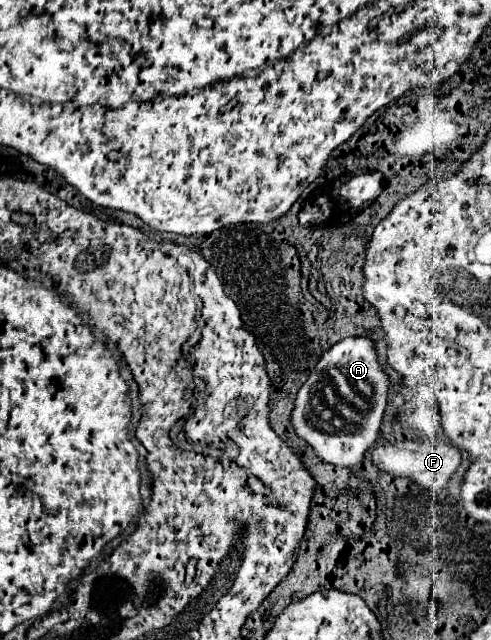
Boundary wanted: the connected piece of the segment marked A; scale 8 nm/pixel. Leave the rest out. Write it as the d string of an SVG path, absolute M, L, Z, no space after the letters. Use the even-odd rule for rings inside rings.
M369 336L345 338L321 356L315 370L301 386L293 410L293 428L301 440L313 446L319 460L331 462L335 466L357 466L363 462L365 452L381 438L381 422L387 408L387 388L389 374L379 364L375 342Z

